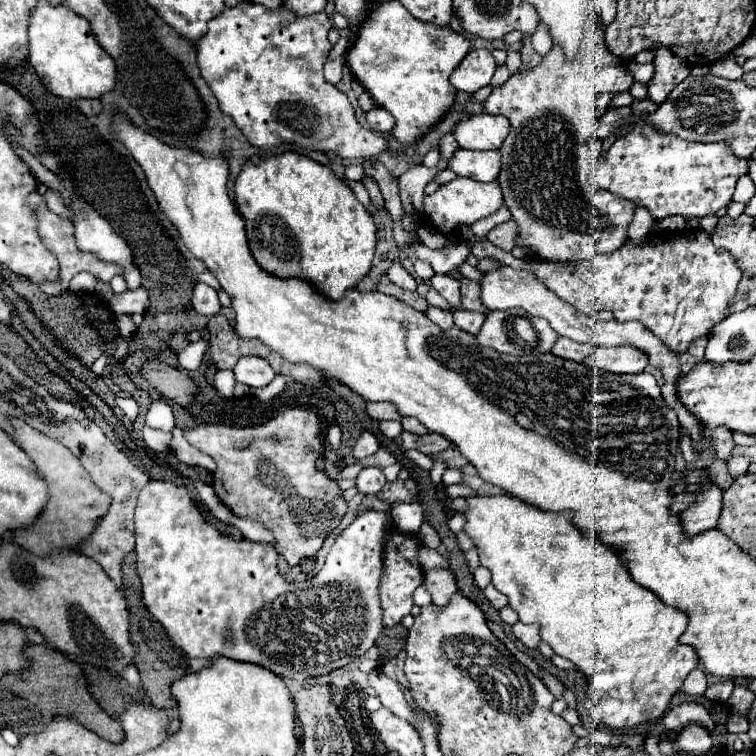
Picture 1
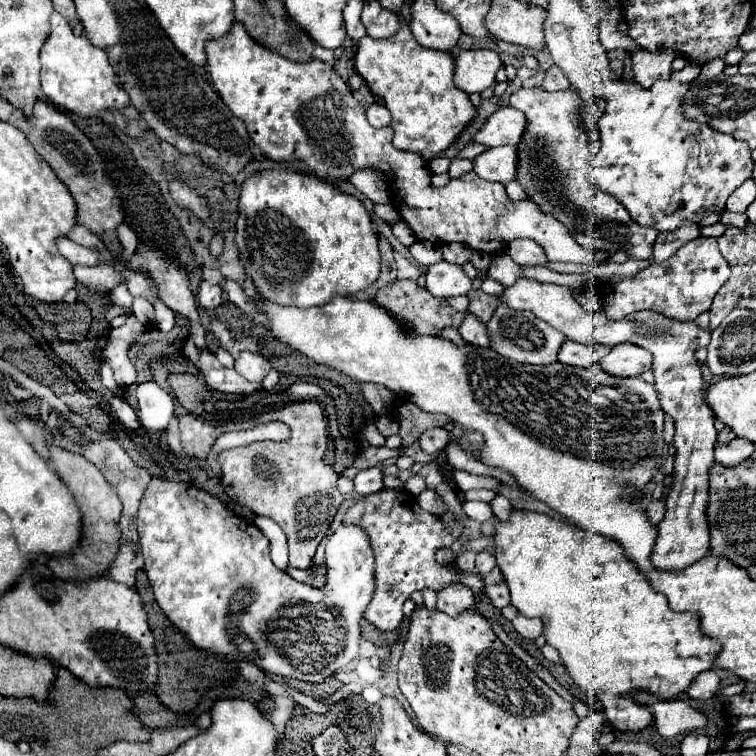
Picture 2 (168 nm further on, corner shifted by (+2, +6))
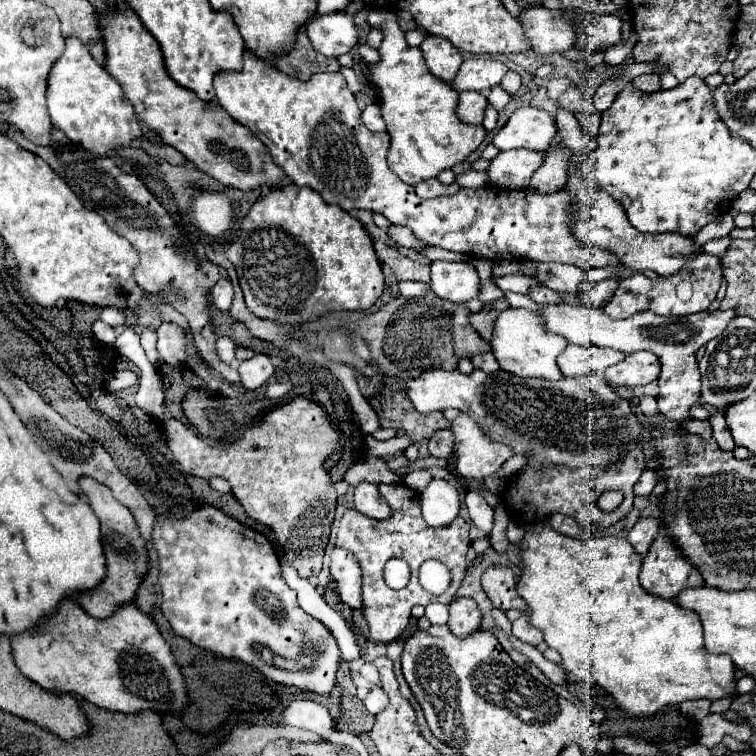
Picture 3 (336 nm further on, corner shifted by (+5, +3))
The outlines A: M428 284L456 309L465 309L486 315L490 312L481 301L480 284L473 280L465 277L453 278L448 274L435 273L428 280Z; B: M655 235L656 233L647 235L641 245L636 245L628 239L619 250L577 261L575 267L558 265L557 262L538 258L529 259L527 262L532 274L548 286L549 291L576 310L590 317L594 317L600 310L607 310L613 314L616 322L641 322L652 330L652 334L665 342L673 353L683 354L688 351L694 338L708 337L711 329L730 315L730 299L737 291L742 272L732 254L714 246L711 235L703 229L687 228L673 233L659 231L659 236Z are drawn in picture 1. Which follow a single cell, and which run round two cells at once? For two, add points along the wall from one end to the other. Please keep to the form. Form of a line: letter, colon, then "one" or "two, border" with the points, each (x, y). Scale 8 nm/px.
A: two, border (459, 278), (459, 302), (462, 308)
B: one

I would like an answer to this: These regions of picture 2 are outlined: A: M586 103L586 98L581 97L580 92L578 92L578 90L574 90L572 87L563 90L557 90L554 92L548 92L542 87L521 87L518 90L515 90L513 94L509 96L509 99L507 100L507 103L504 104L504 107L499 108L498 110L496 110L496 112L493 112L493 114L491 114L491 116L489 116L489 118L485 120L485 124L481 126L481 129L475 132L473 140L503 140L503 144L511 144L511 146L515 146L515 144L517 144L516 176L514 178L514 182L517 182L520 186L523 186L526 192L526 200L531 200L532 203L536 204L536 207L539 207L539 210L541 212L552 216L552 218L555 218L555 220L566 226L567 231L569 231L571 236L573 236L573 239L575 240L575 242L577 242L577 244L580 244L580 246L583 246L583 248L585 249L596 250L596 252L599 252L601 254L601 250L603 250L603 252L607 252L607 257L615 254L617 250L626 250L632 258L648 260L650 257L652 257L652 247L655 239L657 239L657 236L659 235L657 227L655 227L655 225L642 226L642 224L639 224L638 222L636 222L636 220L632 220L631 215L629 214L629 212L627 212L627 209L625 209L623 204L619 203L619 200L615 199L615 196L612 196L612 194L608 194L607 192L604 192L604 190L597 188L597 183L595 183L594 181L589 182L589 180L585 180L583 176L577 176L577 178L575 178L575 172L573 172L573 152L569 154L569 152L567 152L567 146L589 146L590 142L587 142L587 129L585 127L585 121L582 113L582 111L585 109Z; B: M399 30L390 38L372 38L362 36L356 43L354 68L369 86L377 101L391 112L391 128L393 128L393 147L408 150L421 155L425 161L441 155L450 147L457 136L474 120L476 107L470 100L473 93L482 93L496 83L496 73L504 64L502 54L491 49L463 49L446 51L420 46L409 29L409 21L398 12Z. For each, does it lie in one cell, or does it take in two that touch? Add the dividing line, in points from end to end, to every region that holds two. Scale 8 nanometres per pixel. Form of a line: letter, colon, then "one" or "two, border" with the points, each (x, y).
A: two, border (506, 103), (516, 108), (523, 115), (525, 121), (518, 144)
B: two, border (455, 52), (453, 82), (458, 88), (470, 94)

